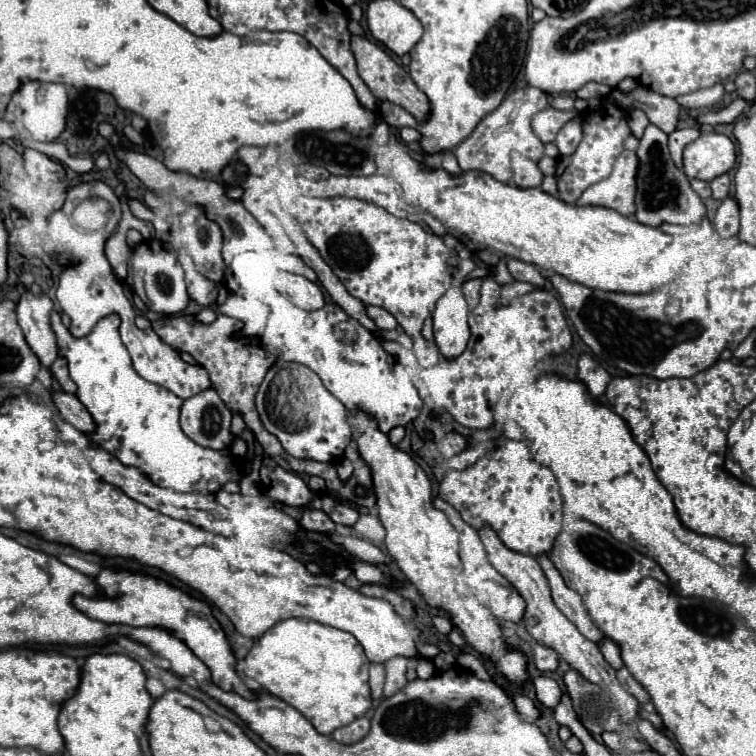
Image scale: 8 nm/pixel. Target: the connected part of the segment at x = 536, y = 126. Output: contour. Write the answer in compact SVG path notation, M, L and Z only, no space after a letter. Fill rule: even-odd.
M546 107L544 111L534 115L532 129L540 141L554 141L558 135L558 129L574 117L576 117L576 111L558 111L558 109Z

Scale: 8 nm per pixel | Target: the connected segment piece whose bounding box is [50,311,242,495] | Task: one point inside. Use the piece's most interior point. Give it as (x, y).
(138, 422)

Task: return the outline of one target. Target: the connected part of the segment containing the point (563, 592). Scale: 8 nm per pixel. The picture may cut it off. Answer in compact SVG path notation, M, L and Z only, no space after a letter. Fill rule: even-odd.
M542 555L538 557L544 573L546 573L546 579L550 581L550 587L552 587L552 599L556 603L556 607L578 627L578 631L592 643L600 643L604 639L604 635L598 631L598 627L594 627L592 619L586 615L586 607L582 607L582 599L578 599L578 593L572 591L570 587L566 587L564 579L560 577L560 573L554 569L552 561Z

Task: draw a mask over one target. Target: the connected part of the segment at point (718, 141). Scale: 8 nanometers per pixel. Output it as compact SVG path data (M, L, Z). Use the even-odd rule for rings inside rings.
M702 133L684 149L684 173L690 179L712 181L736 163L734 143L722 133Z

